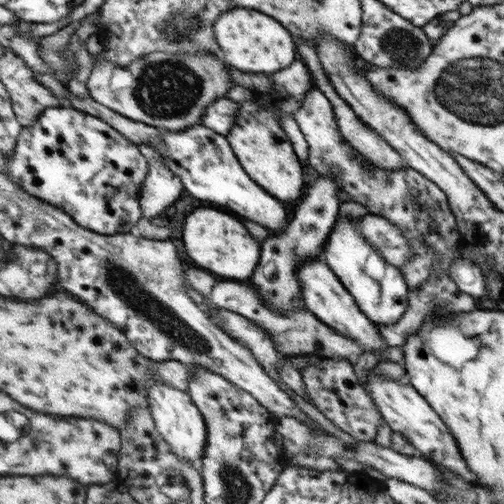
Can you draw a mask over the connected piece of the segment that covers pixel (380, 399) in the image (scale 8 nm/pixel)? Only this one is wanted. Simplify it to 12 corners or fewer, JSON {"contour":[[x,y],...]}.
{"contour":[[368,371],[383,420],[419,457],[462,476],[464,462],[443,418],[412,384]]}

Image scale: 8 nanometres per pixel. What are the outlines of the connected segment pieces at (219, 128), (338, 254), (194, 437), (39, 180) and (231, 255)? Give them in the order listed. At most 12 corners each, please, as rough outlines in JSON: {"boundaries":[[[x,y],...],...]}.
{"boundaries":[[[228,97],[203,110],[200,124],[227,136],[241,103]],[[340,214],[321,257],[375,324],[410,306],[402,269]],[[151,382],[149,411],[180,461],[202,464],[207,424],[191,395]],[[70,106],[23,127],[5,175],[104,235],[135,231],[150,162]],[[212,208],[181,230],[197,268],[248,280],[260,244],[236,218]]]}

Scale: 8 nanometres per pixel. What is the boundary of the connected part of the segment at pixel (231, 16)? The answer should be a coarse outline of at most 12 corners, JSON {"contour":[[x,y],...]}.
{"contour":[[238,8],[220,16],[226,64],[272,74],[296,58],[274,18]]}

